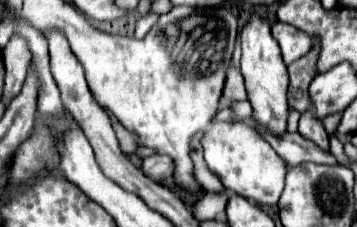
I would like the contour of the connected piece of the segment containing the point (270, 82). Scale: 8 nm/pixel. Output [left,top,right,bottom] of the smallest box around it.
[242,16,288,136]

